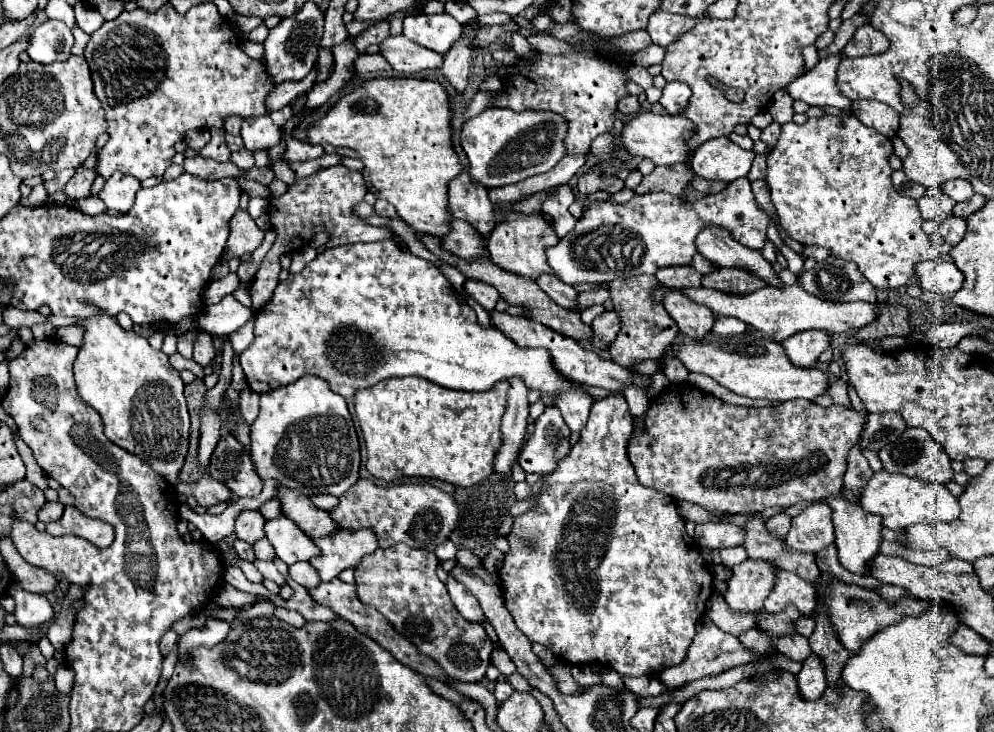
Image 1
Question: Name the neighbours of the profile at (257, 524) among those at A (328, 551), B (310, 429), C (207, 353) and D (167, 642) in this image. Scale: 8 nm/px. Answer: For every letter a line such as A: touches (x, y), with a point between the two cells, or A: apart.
A: apart
B: touches (237, 515)
C: apart
D: apart

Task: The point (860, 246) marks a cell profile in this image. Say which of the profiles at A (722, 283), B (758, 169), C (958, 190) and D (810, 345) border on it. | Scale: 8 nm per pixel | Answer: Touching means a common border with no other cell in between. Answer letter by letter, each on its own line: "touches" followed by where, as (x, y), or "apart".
A: apart
B: touches (767, 167)
C: apart
D: apart

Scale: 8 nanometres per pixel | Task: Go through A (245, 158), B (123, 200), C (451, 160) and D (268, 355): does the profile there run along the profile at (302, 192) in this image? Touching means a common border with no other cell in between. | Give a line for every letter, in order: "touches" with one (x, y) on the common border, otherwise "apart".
A: apart
B: apart
C: touches (365, 180)
D: touches (359, 241)

